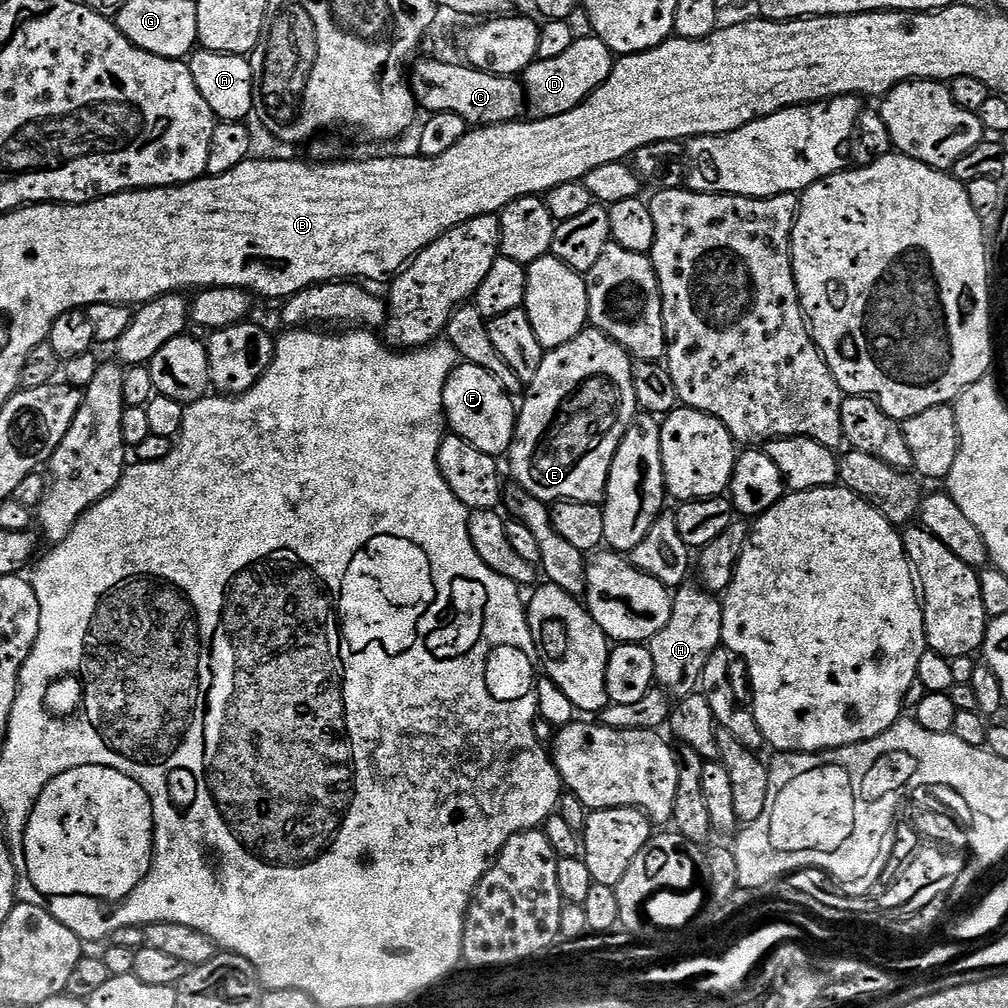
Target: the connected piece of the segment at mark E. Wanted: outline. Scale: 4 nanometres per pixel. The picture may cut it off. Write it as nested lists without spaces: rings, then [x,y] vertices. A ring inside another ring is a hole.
[[[591,326],[585,327],[570,342],[545,351],[538,374],[534,374],[523,393],[524,405],[519,405],[516,417],[516,439],[506,453],[508,464],[512,467],[511,479],[534,498],[545,502],[573,500],[603,505],[614,454],[630,422],[638,415],[633,363],[625,348]]]

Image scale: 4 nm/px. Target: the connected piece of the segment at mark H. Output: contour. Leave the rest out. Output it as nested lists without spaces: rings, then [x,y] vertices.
[[[685,582],[675,589],[670,610],[670,622],[666,622],[666,626],[662,626],[662,630],[658,630],[658,634],[650,641],[654,670],[656,671],[655,683],[672,698],[689,696],[691,692],[700,688],[700,675],[706,666],[706,658],[713,650],[721,647],[724,639],[722,634],[723,603],[713,593],[706,592],[703,587],[693,584]]]

